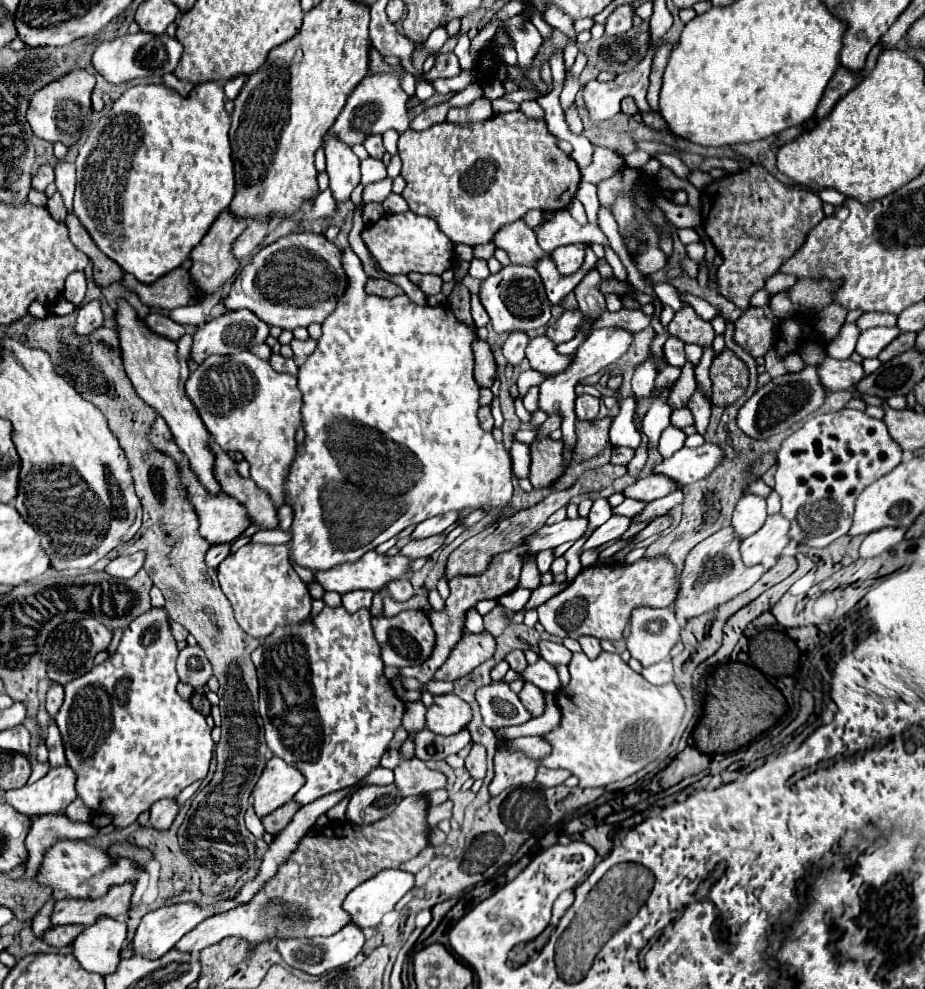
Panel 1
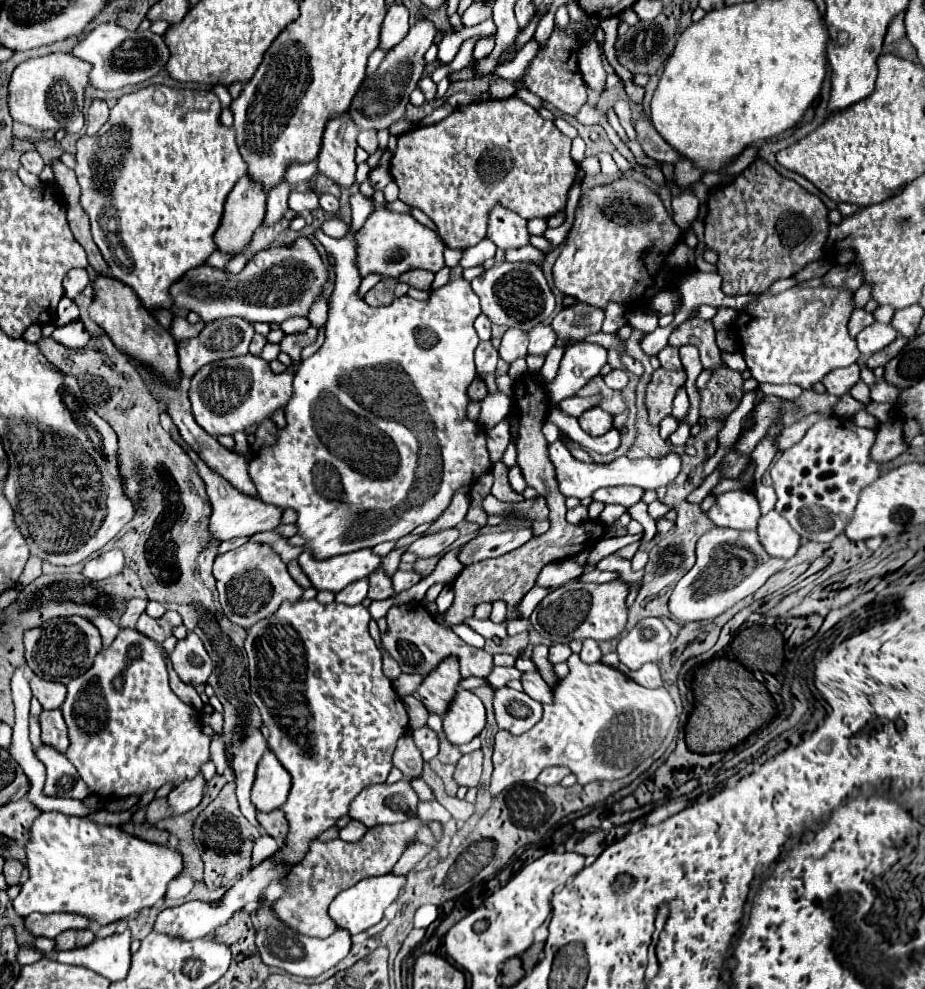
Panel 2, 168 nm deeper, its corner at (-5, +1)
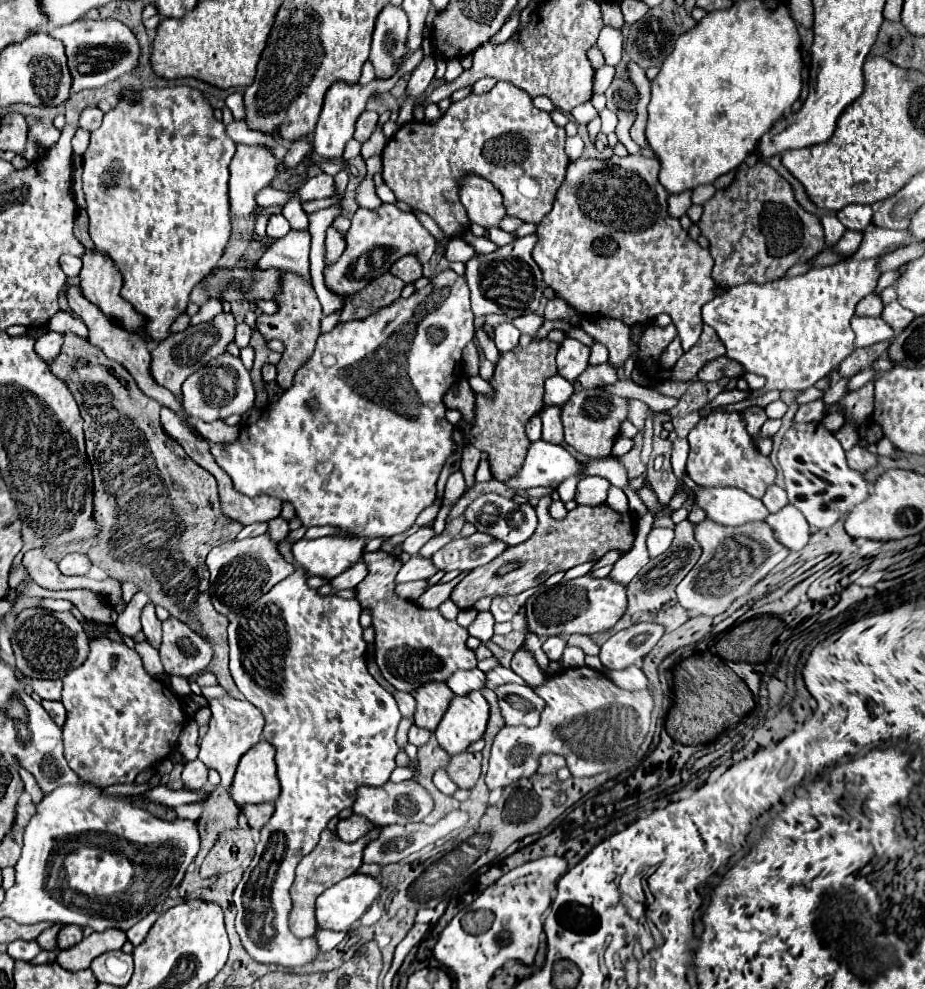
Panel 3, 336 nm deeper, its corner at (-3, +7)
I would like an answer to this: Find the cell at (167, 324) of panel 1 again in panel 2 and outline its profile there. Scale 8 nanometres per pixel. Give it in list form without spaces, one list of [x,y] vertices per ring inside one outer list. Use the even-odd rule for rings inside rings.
[[[175,317],[173,327],[171,327],[171,333],[173,333],[173,337],[175,337],[175,339],[189,339],[189,337],[199,335],[203,327],[205,327],[205,323],[203,323],[203,321],[199,321],[199,323],[191,325],[187,319],[183,319],[183,317]]]

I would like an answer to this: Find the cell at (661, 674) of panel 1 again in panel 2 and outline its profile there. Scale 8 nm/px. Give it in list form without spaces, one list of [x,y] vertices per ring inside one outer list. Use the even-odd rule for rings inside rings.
[[[645,663],[637,671],[627,671],[627,677],[633,679],[635,683],[647,687],[647,689],[657,689],[663,685],[663,679],[659,675],[659,667],[655,663]]]

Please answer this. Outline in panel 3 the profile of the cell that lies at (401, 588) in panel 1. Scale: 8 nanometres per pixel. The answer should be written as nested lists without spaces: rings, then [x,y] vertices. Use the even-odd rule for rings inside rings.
[[[419,555],[411,557],[397,573],[395,583],[407,583],[407,581],[417,581],[417,579],[429,579],[437,573],[439,569],[431,563],[431,559],[423,559]]]

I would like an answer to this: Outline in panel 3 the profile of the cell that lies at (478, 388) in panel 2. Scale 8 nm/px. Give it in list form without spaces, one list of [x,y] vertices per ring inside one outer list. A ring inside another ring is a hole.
[[[461,377],[461,381],[457,381],[457,385],[449,389],[449,393],[445,395],[445,405],[449,409],[459,409],[463,413],[465,423],[475,423],[475,391],[471,389],[465,377]]]

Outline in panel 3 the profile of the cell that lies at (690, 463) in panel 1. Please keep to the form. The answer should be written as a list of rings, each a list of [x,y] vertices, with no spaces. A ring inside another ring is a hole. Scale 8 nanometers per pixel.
[[[535,441],[529,447],[525,465],[517,473],[517,477],[507,481],[507,487],[513,491],[525,491],[529,487],[549,487],[557,489],[557,485],[567,477],[585,477],[585,465],[577,461],[569,451],[561,445]]]

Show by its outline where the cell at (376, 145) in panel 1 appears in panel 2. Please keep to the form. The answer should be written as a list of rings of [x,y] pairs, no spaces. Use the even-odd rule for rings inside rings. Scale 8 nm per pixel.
[[[361,131],[359,133],[359,147],[365,149],[369,155],[377,151],[377,133],[375,131]]]

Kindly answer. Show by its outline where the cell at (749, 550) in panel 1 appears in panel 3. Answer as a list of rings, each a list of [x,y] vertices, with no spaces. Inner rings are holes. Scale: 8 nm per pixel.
[[[785,505],[781,511],[771,513],[765,523],[773,529],[775,539],[791,551],[803,549],[809,541],[809,525],[793,505]]]

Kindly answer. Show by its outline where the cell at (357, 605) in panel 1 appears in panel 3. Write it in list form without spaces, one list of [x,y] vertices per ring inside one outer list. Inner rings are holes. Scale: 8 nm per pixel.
[[[359,561],[357,565],[349,567],[349,571],[337,575],[333,581],[331,581],[331,587],[333,591],[343,591],[343,589],[353,589],[357,587],[363,579],[365,579],[365,573],[367,573],[367,565],[363,561]]]

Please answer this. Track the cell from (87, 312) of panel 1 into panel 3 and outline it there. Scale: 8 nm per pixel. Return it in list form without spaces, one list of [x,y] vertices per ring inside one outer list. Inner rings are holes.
[[[49,331],[43,337],[39,337],[37,353],[41,353],[41,359],[49,361],[49,359],[57,357],[59,349],[63,345],[63,337],[65,337],[65,333],[55,333],[55,331]]]

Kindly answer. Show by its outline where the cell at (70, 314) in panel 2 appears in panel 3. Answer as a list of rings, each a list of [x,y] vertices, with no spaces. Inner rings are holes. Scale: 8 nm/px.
[[[57,311],[57,313],[49,319],[47,329],[49,329],[49,331],[61,331],[61,333],[71,331],[71,333],[75,333],[75,335],[79,335],[79,337],[87,337],[85,323],[83,323],[79,317],[71,315],[69,311]]]

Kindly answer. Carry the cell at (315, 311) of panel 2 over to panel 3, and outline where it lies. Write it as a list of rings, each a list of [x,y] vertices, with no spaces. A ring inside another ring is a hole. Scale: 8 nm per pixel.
[[[291,229],[285,237],[277,239],[261,257],[263,265],[279,267],[285,271],[293,271],[299,277],[311,281],[309,271],[309,231],[295,231]]]

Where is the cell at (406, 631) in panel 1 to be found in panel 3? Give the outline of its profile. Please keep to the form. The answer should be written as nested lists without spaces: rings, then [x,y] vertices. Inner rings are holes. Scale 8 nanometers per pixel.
[[[371,551],[363,555],[369,569],[367,577],[357,585],[357,599],[361,607],[371,609],[375,627],[375,661],[389,683],[399,691],[415,691],[427,681],[449,679],[459,669],[477,667],[475,651],[467,647],[467,629],[457,621],[447,621],[437,609],[429,611],[409,599],[401,599],[393,589],[393,577],[401,569],[401,561],[385,551]]]

